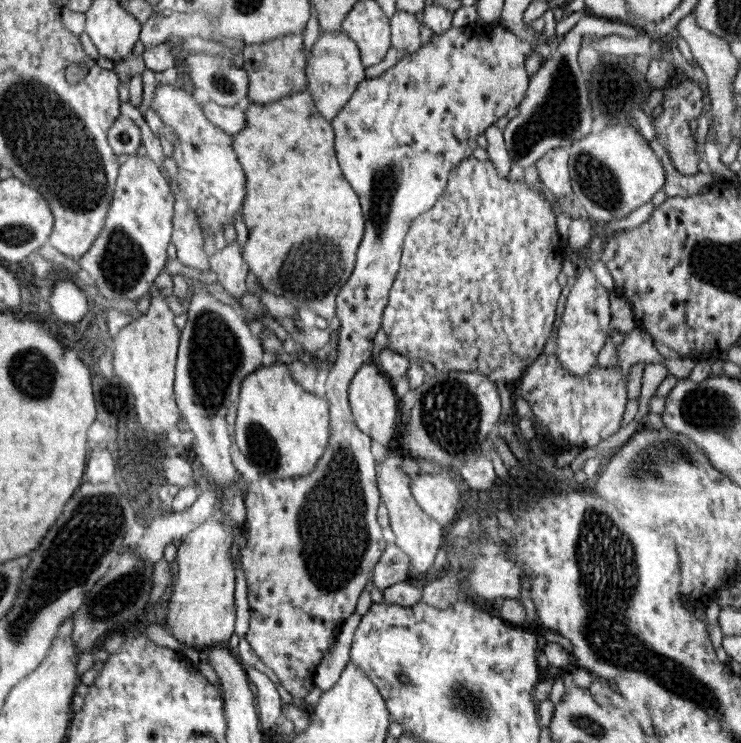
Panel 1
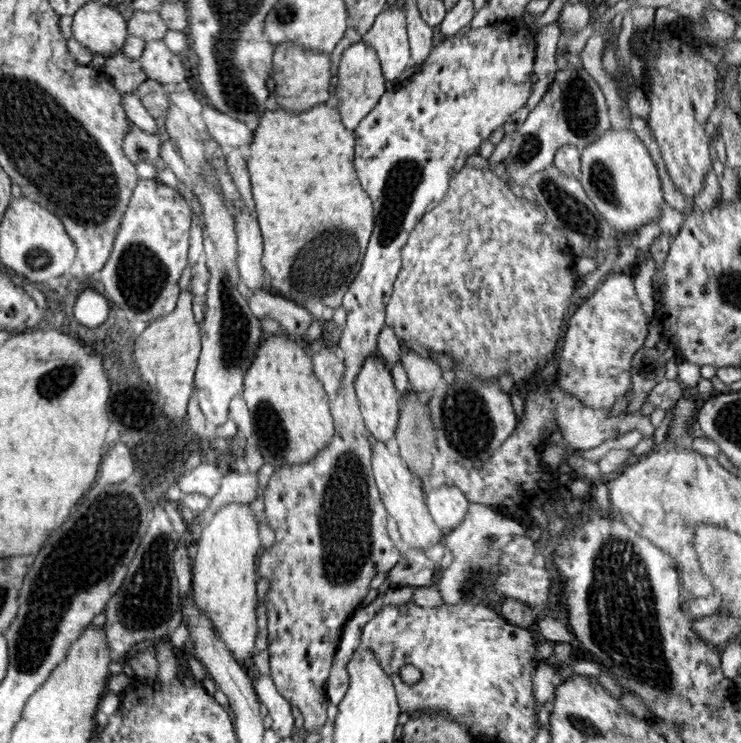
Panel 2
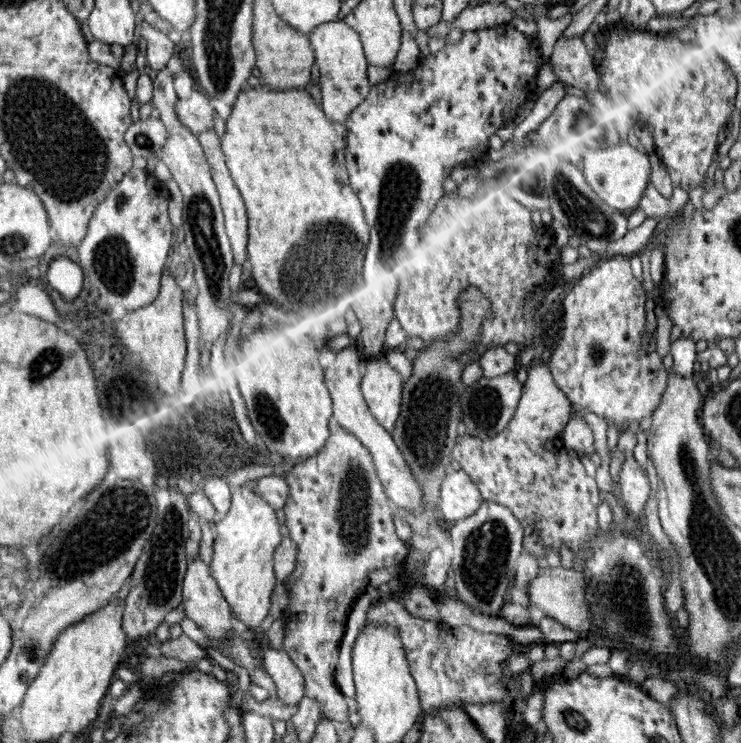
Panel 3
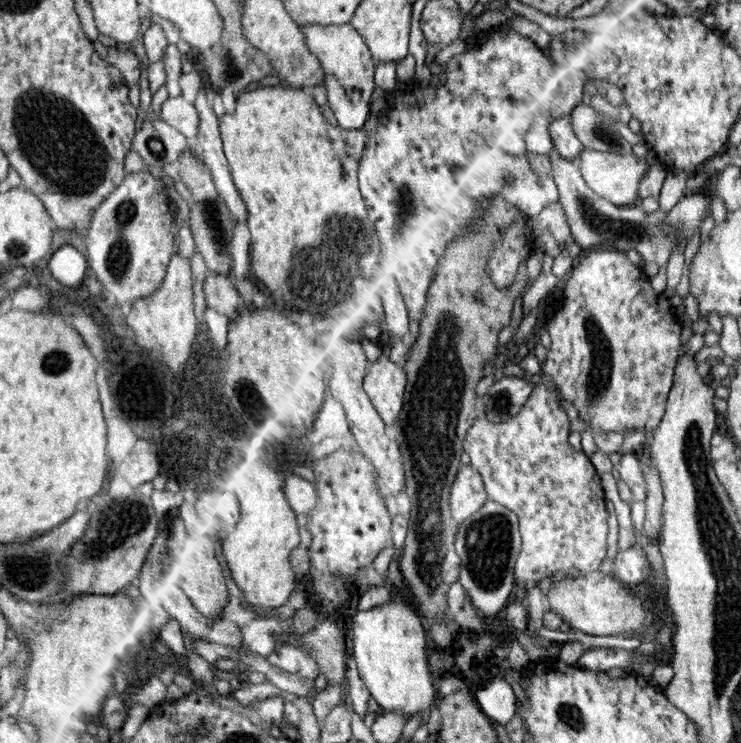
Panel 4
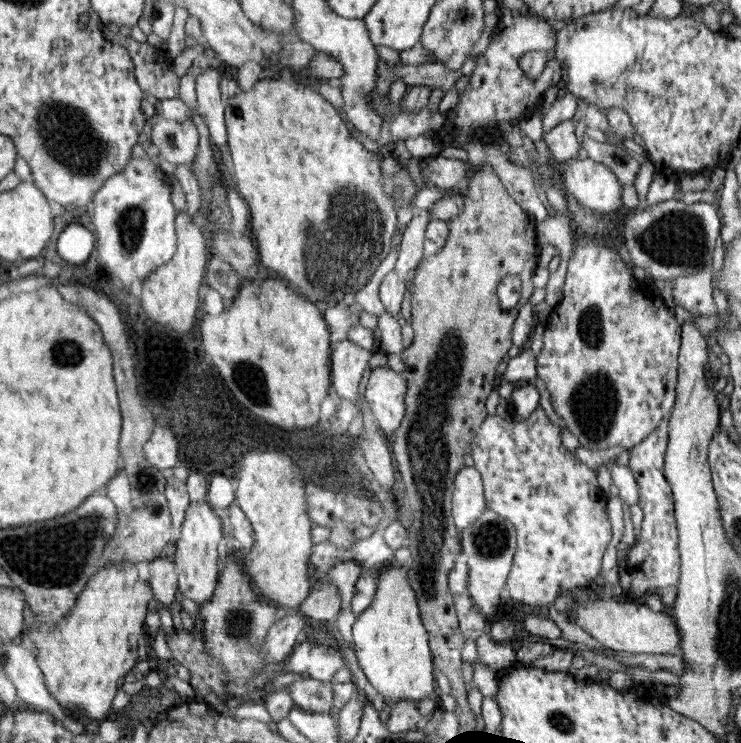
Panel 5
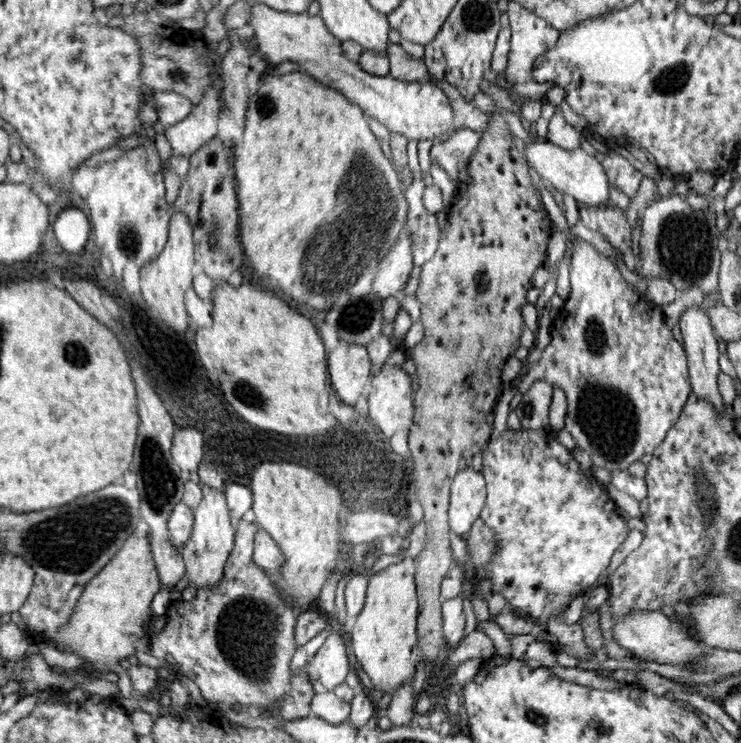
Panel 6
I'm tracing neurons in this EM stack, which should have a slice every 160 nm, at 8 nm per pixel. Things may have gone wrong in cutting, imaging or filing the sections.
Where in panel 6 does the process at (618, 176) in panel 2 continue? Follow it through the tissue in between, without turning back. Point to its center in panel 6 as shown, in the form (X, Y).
(574, 173)

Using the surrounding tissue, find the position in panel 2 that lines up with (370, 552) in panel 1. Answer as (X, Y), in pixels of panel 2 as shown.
(372, 555)

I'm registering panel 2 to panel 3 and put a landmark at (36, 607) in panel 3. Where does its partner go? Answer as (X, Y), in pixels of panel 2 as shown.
(39, 617)

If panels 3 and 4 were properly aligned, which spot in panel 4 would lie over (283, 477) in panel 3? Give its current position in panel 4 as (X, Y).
(283, 474)

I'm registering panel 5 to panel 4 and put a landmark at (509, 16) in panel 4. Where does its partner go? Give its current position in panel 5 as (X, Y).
(514, 10)

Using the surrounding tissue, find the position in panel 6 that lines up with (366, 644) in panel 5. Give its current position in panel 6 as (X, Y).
(357, 652)

